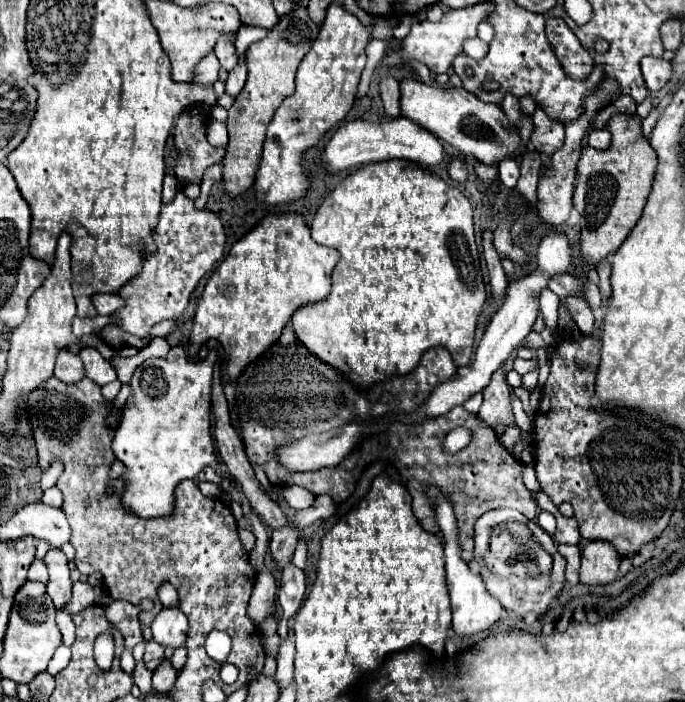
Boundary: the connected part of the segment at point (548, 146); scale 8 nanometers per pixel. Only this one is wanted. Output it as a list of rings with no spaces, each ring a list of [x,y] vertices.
[[[536,109],[532,121],[534,121],[534,133],[530,137],[530,143],[534,145],[534,149],[550,157],[556,149],[564,145],[564,125],[548,117],[544,109]]]

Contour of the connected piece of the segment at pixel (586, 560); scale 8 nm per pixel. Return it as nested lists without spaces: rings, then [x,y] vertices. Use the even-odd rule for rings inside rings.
[[[602,539],[582,541],[582,567],[580,581],[586,585],[610,583],[616,579],[620,555],[614,547]]]

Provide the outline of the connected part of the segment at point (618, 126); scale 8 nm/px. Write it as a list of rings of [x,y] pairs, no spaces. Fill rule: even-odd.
[[[616,113],[606,123],[606,129],[612,135],[610,147],[606,151],[596,151],[594,147],[586,147],[582,151],[578,161],[580,187],[576,183],[574,189],[574,207],[582,217],[580,249],[592,265],[612,255],[626,239],[626,233],[636,225],[652,189],[658,165],[654,147],[642,135],[642,119],[638,113]]]

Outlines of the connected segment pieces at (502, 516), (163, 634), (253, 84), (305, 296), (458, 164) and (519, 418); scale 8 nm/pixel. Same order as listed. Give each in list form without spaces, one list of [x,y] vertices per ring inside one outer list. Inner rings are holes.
[[[490,509],[476,521],[474,541],[474,557],[490,595],[516,615],[526,615],[528,611],[544,615],[550,601],[564,587],[566,561],[558,553],[554,539],[536,521],[520,519],[518,511]]]
[[[164,607],[158,613],[158,617],[154,617],[150,629],[152,629],[152,637],[156,643],[180,647],[186,641],[188,619],[180,611],[180,607]]]
[[[306,7],[296,9],[294,13],[288,13],[280,17],[278,25],[274,25],[268,35],[262,41],[256,41],[246,51],[246,67],[248,67],[248,79],[240,95],[234,99],[234,105],[228,109],[228,147],[224,157],[224,185],[226,193],[240,195],[246,191],[254,179],[262,157],[262,145],[266,127],[278,109],[278,105],[284,101],[284,97],[294,93],[294,75],[302,61],[302,57],[310,51],[312,41],[318,35],[318,25],[310,19]]]
[[[270,213],[252,231],[248,231],[240,241],[236,241],[230,253],[224,257],[220,267],[210,275],[202,297],[196,307],[194,327],[190,333],[190,343],[202,345],[208,339],[216,339],[226,353],[224,379],[236,381],[242,369],[262,355],[274,341],[278,341],[282,329],[290,321],[292,313],[304,305],[324,299],[330,293],[330,273],[338,263],[340,253],[334,247],[318,245],[310,237],[310,227],[302,213]]]
[[[454,159],[450,165],[448,165],[448,173],[450,173],[450,177],[452,179],[456,179],[456,181],[466,181],[466,167],[464,167],[464,163],[460,161],[460,159]]]
[[[514,397],[511,405],[516,424],[519,426],[522,432],[530,432],[533,429],[533,422],[525,413],[522,402],[517,397]]]

